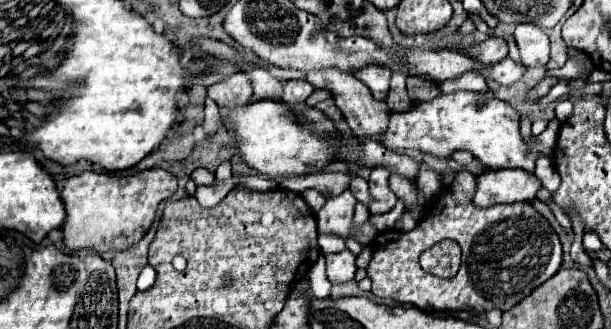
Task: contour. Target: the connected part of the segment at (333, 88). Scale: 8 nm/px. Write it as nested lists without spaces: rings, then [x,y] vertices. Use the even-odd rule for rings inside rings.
[[[326,68],[326,70],[310,70],[306,74],[306,80],[314,86],[314,88],[324,88],[324,90],[330,90],[334,94],[334,102],[336,106],[340,108],[340,112],[344,114],[350,130],[356,134],[356,136],[374,136],[378,138],[386,126],[388,126],[388,112],[390,108],[386,106],[386,102],[380,102],[376,98],[372,98],[368,86],[364,82],[360,82],[354,74],[350,72],[344,72],[340,68]]]

